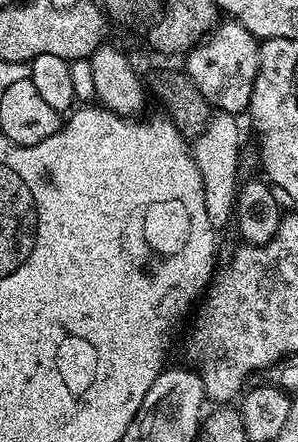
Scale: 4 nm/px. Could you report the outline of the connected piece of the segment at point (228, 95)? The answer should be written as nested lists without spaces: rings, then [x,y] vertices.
[[[223,20],[213,33],[185,54],[184,72],[188,79],[192,79],[192,83],[196,83],[196,91],[200,91],[200,95],[204,95],[204,99],[208,99],[215,110],[245,114],[250,108],[252,87],[256,81],[259,44],[259,38],[253,37],[240,22]]]

